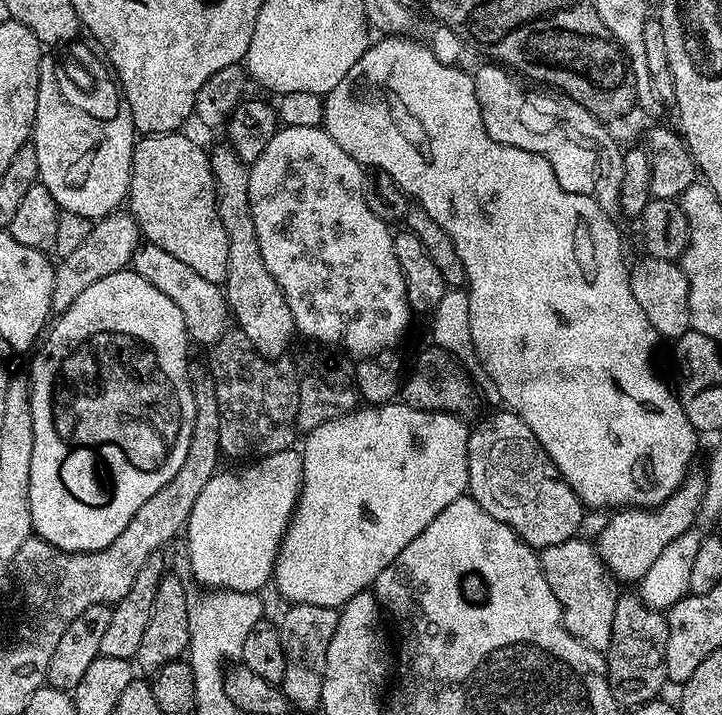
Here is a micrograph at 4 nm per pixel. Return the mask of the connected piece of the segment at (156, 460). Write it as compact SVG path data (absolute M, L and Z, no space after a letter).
M131 270L98 278L55 320L43 337L44 345L43 340L39 345L40 353L32 360L32 373L26 376L34 418L32 530L63 552L97 552L130 526L130 518L169 484L186 462L197 401L188 385L190 337L182 310L158 286L150 286L146 278Z

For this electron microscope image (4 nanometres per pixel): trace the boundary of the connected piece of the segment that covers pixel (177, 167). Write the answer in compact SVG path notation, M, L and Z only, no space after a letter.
M179 131L153 132L137 139L132 151L132 173L127 211L136 219L145 241L186 262L206 282L223 285L228 243L226 226L218 218L212 161L188 136Z

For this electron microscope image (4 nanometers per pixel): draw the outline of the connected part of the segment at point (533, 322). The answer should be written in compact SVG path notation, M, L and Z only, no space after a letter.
M385 35L380 41L369 43L368 49L362 54L362 58L358 58L358 62L354 62L354 66L350 66L350 74L346 74L346 78L342 78L342 82L338 82L338 86L334 86L334 90L330 90L328 95L323 97L324 102L324 118L322 127L325 132L330 134L330 138L334 138L334 142L338 142L338 146L342 146L342 150L346 150L346 154L350 154L350 158L354 158L362 166L369 169L380 168L386 174L390 174L390 178L394 178L397 186L403 190L404 195L409 201L415 202L422 210L426 210L426 214L430 214L434 218L434 222L438 222L438 226L442 226L442 230L446 230L446 234L450 234L450 242L454 242L454 250L458 250L458 258L462 258L462 266L466 270L466 278L468 279L466 291L469 298L469 316L470 316L470 336L473 339L475 348L475 359L484 367L486 375L492 379L492 384L496 387L498 395L504 399L503 407L509 412L515 412L522 418L522 422L526 422L526 426L530 426L532 436L546 450L546 454L554 462L554 466L560 471L560 476L574 490L574 494L578 494L581 504L589 509L605 509L619 510L626 507L634 508L655 508L656 505L666 502L666 498L670 498L679 490L684 482L684 477L689 475L692 464L692 455L696 452L696 439L698 433L694 426L690 426L690 422L686 418L686 414L682 410L682 406L676 400L676 393L671 387L668 388L662 381L656 377L656 372L652 369L652 340L657 339L654 326L650 326L650 318L646 318L646 314L642 314L642 306L638 306L638 302L634 302L634 290L630 290L628 285L628 277L630 275L629 265L624 265L624 252L620 249L620 232L616 229L617 221L613 217L608 216L599 206L593 195L583 196L581 192L568 192L562 186L558 186L558 178L554 174L552 164L545 156L539 156L536 152L527 152L526 150L518 150L510 146L502 146L498 142L494 142L494 138L490 138L490 134L486 134L486 126L482 122L482 114L478 106L478 98L474 94L474 82L472 81L472 72L466 70L463 72L462 67L455 64L443 64L431 52L427 43L416 40L410 40L407 35Z

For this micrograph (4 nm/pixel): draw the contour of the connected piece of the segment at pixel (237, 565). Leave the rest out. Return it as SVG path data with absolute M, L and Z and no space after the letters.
M291 447L237 468L240 468L237 472L217 471L210 482L202 486L202 494L198 494L198 499L194 501L186 525L188 564L192 567L193 578L200 583L197 585L205 589L256 594L274 576L280 540L286 534L288 523L292 521L292 512L296 509L296 500L300 497L302 455L295 447Z

